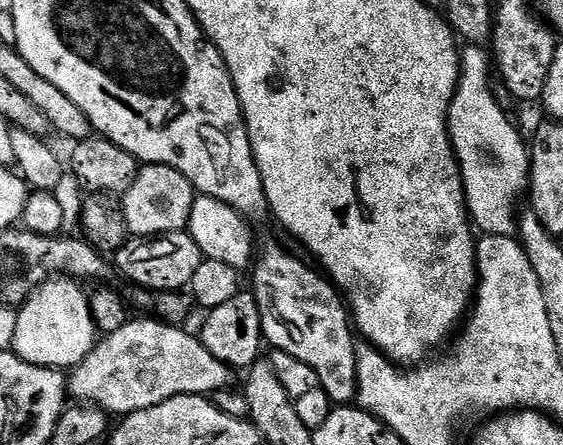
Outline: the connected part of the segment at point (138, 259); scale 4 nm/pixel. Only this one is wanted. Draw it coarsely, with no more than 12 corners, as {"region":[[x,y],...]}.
{"region":[[187,231],[128,238],[114,266],[137,287],[183,291],[204,261]]}

